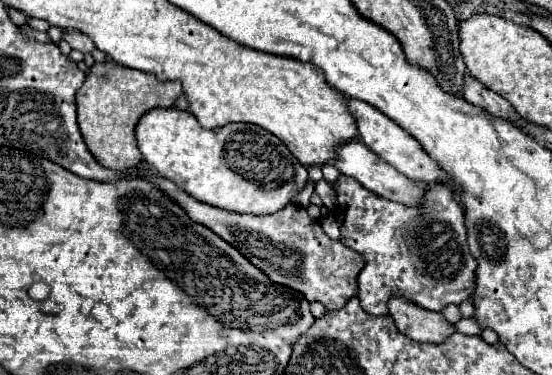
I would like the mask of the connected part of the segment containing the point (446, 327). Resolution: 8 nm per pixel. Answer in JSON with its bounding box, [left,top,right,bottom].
[389,297,455,343]

